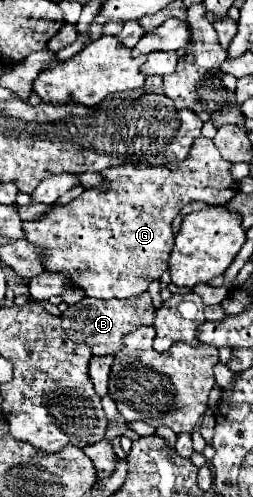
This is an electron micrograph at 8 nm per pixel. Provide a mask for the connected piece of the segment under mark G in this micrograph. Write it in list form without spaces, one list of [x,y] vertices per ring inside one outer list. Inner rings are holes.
[[[199,138],[191,146],[191,152],[185,160],[185,166],[167,168],[135,168],[135,166],[119,166],[111,170],[100,172],[105,176],[105,189],[89,188],[83,190],[81,196],[71,200],[65,206],[51,206],[51,210],[33,222],[23,222],[23,230],[27,232],[27,240],[41,250],[43,268],[49,272],[59,272],[67,276],[67,280],[81,288],[85,296],[93,298],[131,298],[139,296],[147,290],[153,280],[159,280],[161,274],[167,270],[169,254],[173,248],[173,218],[181,212],[181,208],[189,202],[201,200],[213,206],[227,204],[235,192],[237,182],[229,174],[231,162],[217,158],[219,150],[215,148],[213,140]]]

